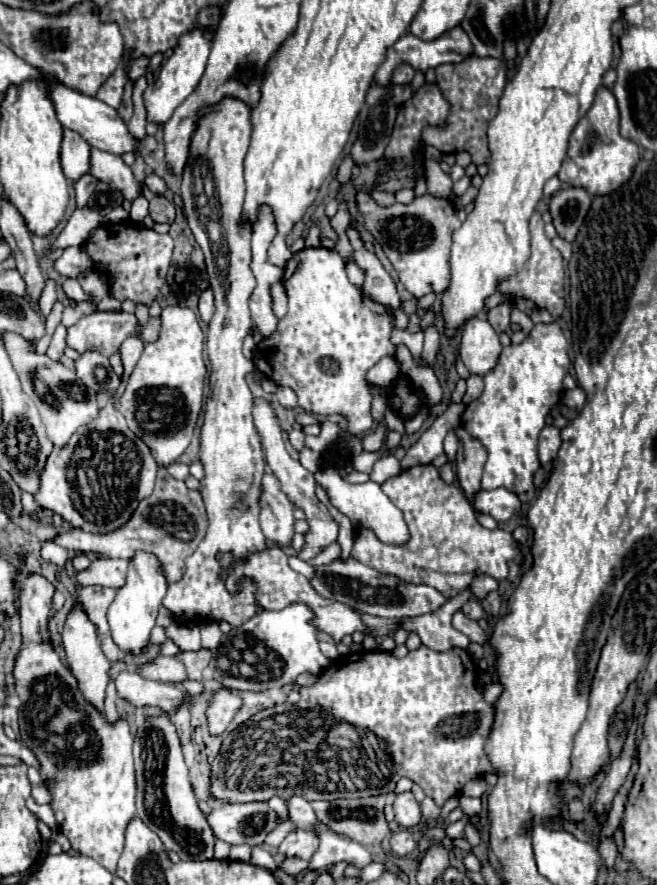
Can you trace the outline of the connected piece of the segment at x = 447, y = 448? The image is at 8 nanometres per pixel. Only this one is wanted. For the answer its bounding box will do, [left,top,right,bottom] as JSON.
[444,430,458,460]

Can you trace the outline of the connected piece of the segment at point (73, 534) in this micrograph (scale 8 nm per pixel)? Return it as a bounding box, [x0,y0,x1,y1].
[54,468,208,582]

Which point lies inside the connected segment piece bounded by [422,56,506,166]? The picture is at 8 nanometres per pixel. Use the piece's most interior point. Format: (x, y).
(473, 87)

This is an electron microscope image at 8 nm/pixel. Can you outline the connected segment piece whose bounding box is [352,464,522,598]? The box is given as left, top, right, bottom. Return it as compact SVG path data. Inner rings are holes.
M432 464L402 470L382 484L382 492L402 510L410 540L402 546L392 546L380 542L370 530L358 528L352 548L352 558L382 574L396 574L406 582L426 584L440 590L446 598L454 598L471 584L475 575L488 574L502 580L508 576L508 562L522 560L512 534L480 526L462 488L454 482L446 484Z

